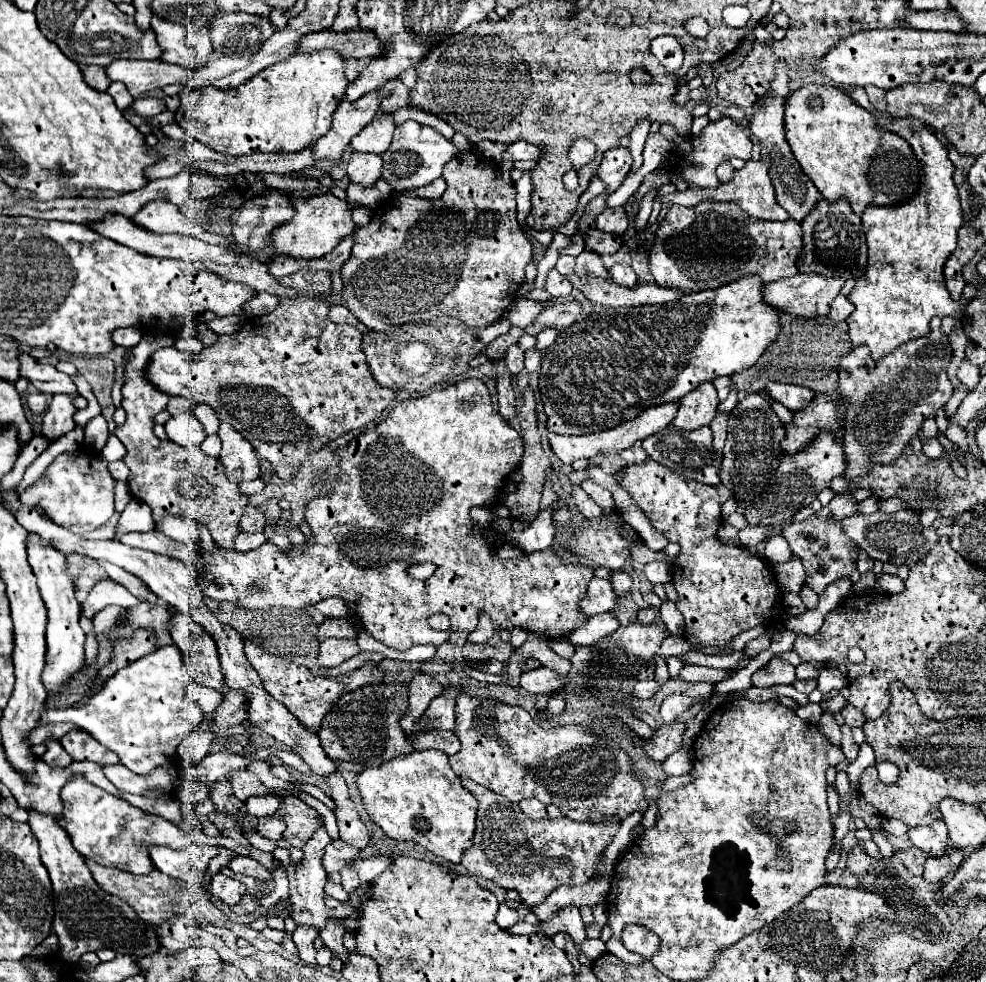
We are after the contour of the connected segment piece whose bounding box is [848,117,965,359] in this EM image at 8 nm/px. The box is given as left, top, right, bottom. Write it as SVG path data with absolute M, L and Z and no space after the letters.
M880 119L880 127L898 133L910 143L924 173L920 189L910 201L894 207L866 207L862 215L868 263L850 293L856 309L848 317L848 335L854 347L866 343L874 359L892 353L898 345L914 337L924 337L930 331L928 323L934 315L961 318L965 314L961 313L965 312L964 304L962 311L962 303L952 301L944 281L944 263L954 253L958 229L964 223L958 187L954 183L956 167L948 159L948 149L936 139L934 131L918 119Z

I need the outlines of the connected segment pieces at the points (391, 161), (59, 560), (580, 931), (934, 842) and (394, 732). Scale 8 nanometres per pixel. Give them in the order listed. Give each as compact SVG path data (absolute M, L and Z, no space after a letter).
M406 121L396 127L394 139L388 147L386 153L382 153L382 177L392 185L394 191L404 191L404 189L414 189L414 187L424 187L438 179L442 175L444 165L454 159L456 147L452 141L446 141L440 133L436 133L432 127L420 125L416 121Z
M32 539L28 543L28 563L38 579L38 589L48 609L48 627L46 627L48 651L46 651L46 667L42 673L42 681L44 681L46 691L60 693L64 687L64 681L72 673L76 673L84 663L86 635L78 625L80 605L74 597L74 585L70 583L66 575L66 561L60 551L56 551L54 547L42 547L38 539Z
M564 907L564 911L560 911L556 915L556 919L550 919L550 921L538 921L534 925L536 933L544 933L544 935L556 935L556 933L568 933L578 945L586 939L586 929L584 929L584 923L582 923L582 917L580 917L580 911L578 907Z
M936 819L932 825L910 829L910 841L914 843L914 847L926 851L928 855L940 857L948 851L948 847L946 847L948 829L942 823L942 819Z
M378 683L378 685L364 685L352 693L342 695L338 705L334 705L326 719L322 719L322 727L318 729L318 737L322 739L322 749L330 759L354 761L362 767L378 767L400 753L410 753L414 747L406 739L400 717L406 711L406 685L394 683Z

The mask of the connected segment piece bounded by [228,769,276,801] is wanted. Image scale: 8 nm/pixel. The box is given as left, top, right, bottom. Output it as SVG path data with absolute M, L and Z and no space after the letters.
M238 769L238 771L232 771L230 773L230 785L234 789L234 795L240 799L240 801L246 801L248 797L252 795L268 795L276 789L268 789L266 785L262 785L256 777L256 773L248 771L248 769Z

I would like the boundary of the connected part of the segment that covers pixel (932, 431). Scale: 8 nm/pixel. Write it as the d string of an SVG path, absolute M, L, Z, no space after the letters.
M928 417L928 419L922 423L922 431L918 433L918 437L924 441L924 439L928 439L928 437L936 437L936 433L938 433L936 421L934 421L934 417Z

